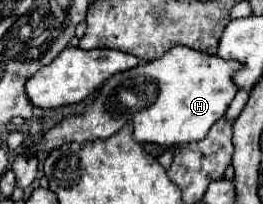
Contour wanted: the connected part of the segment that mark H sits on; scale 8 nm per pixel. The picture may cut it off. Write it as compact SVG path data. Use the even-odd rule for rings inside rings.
M172 47L160 59L152 59L140 63L132 71L124 71L108 79L102 89L96 93L98 97L90 107L86 107L84 117L68 117L56 127L52 127L38 144L31 144L24 157L36 157L40 150L51 151L70 143L70 141L92 141L92 139L108 139L116 131L120 131L128 121L132 121L136 129L138 143L156 143L162 147L182 145L190 141L200 141L208 133L208 129L226 113L238 89L232 79L236 71L244 67L236 61L224 61L218 55L204 55L202 51L192 51L188 47ZM154 81L158 87L154 93L146 91L146 83ZM138 95L146 95L148 103L136 103Z

